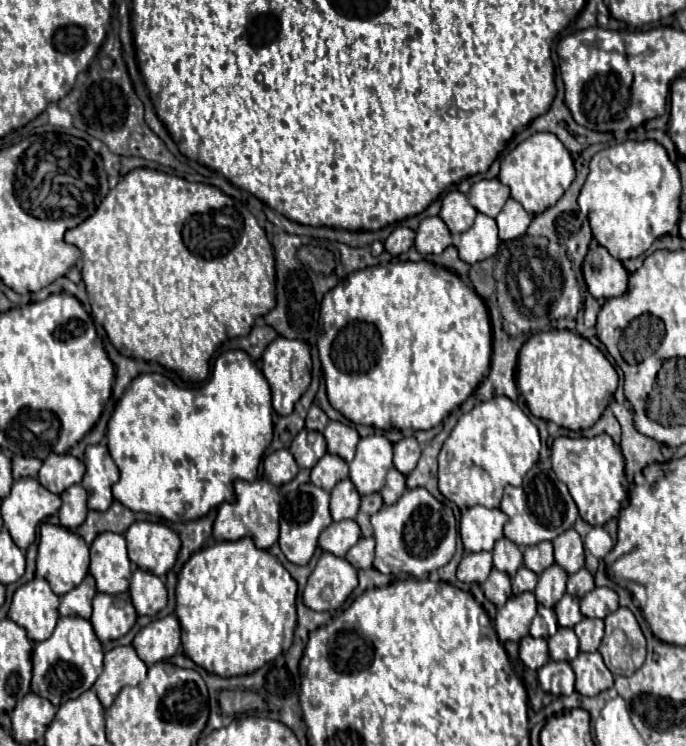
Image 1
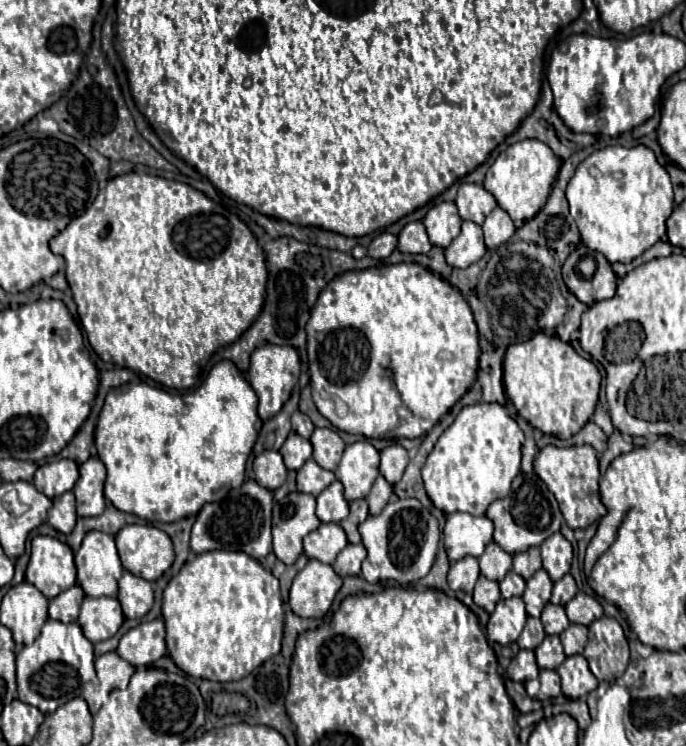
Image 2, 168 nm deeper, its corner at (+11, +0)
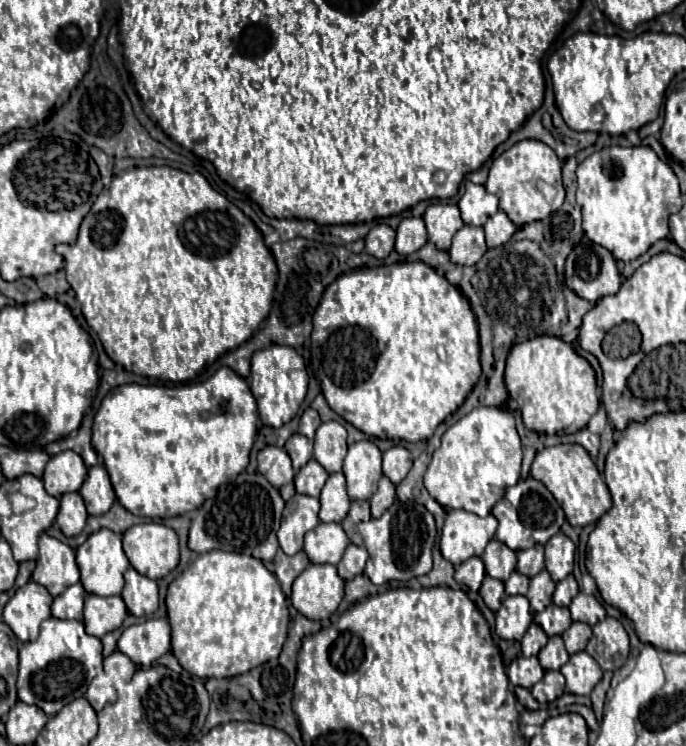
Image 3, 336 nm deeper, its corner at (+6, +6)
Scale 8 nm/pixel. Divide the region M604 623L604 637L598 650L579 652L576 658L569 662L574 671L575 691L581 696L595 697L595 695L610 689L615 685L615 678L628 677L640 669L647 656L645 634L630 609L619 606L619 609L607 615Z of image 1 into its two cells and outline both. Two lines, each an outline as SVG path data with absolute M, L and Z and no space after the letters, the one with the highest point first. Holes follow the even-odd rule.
M626 607L607 615L605 632L598 651L612 676L628 677L642 667L647 656L647 640L632 611Z
M598 650L593 652L579 652L576 658L569 662L575 676L575 691L581 696L595 697L601 692L615 685L615 677L604 663L603 657Z

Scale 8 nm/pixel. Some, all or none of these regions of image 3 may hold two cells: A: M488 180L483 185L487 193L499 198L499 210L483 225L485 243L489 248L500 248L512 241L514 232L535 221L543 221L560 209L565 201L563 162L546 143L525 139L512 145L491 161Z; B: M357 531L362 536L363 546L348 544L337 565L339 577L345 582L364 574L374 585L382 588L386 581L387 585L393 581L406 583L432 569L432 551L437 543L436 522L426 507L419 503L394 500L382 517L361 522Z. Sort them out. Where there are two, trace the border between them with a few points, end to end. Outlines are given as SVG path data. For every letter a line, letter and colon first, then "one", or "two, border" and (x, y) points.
A: two, border (499, 210), (505, 214), (517, 229)
B: two, border (362, 546), (367, 550), (367, 559), (363, 568), (364, 573)

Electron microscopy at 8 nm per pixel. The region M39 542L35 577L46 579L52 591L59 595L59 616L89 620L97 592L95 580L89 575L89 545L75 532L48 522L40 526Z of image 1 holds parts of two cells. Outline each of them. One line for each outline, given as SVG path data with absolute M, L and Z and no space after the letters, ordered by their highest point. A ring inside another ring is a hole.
M43 522L40 526L39 542L35 577L46 579L52 591L59 596L78 587L86 574L89 574L89 545L84 539L64 526Z
M86 574L78 587L65 595L59 596L59 616L82 617L89 620L93 610L93 599L96 596L96 584L92 575Z

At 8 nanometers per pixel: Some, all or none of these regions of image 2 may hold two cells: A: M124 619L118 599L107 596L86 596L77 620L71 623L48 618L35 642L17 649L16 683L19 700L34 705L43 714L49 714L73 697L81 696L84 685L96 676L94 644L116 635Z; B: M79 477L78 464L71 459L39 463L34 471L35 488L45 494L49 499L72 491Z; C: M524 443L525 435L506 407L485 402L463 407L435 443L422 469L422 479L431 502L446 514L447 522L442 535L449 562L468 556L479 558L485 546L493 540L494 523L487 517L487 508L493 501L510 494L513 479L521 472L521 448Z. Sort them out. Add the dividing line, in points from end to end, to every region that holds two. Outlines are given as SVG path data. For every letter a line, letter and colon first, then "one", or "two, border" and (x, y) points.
A: two, border (76, 621), (82, 633), (94, 643)
B: one
C: two, border (485, 514), (476, 515), (468, 512), (453, 511), (446, 516)

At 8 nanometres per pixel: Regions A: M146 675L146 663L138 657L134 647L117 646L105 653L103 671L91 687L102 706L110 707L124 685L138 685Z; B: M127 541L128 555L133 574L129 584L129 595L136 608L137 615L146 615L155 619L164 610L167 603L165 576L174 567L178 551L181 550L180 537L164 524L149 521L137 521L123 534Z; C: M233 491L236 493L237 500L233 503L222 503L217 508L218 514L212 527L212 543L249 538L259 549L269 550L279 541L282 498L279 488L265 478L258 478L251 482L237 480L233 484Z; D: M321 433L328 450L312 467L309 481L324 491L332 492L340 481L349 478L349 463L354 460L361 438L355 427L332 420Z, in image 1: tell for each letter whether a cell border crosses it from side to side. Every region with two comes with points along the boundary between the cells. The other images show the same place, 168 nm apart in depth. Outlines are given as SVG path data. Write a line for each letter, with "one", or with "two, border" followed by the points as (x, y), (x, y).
A: one
B: two, border (134, 568), (139, 567), (151, 571), (163, 579)
C: one
D: two, border (327, 453), (330, 452), (340, 456), (348, 464)

